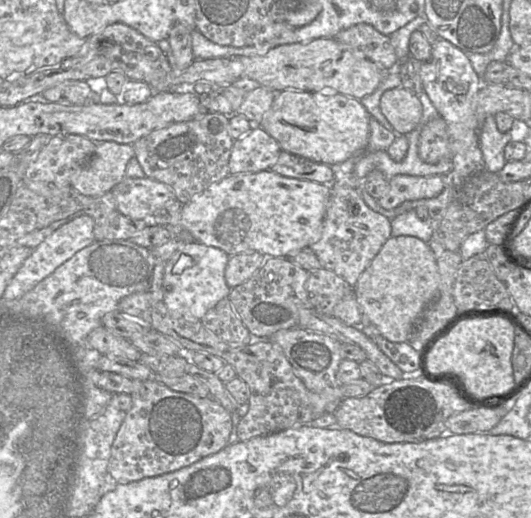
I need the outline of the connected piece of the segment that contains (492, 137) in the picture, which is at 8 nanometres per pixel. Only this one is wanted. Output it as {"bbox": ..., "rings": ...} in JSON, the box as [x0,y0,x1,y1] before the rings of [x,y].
{"bbox":[479,116,510,173],"rings":[[[488,116],[479,126],[479,145],[482,152],[485,170],[491,173],[501,171],[507,162],[504,157],[504,148],[510,142],[508,132],[498,130],[494,116]]]}

